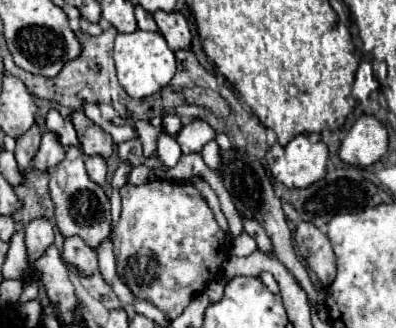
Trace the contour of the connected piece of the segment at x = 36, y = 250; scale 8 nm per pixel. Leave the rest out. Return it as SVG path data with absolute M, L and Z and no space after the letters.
M45 218L31 220L25 226L25 246L27 246L27 258L35 262L43 256L47 246L53 244L53 226Z

